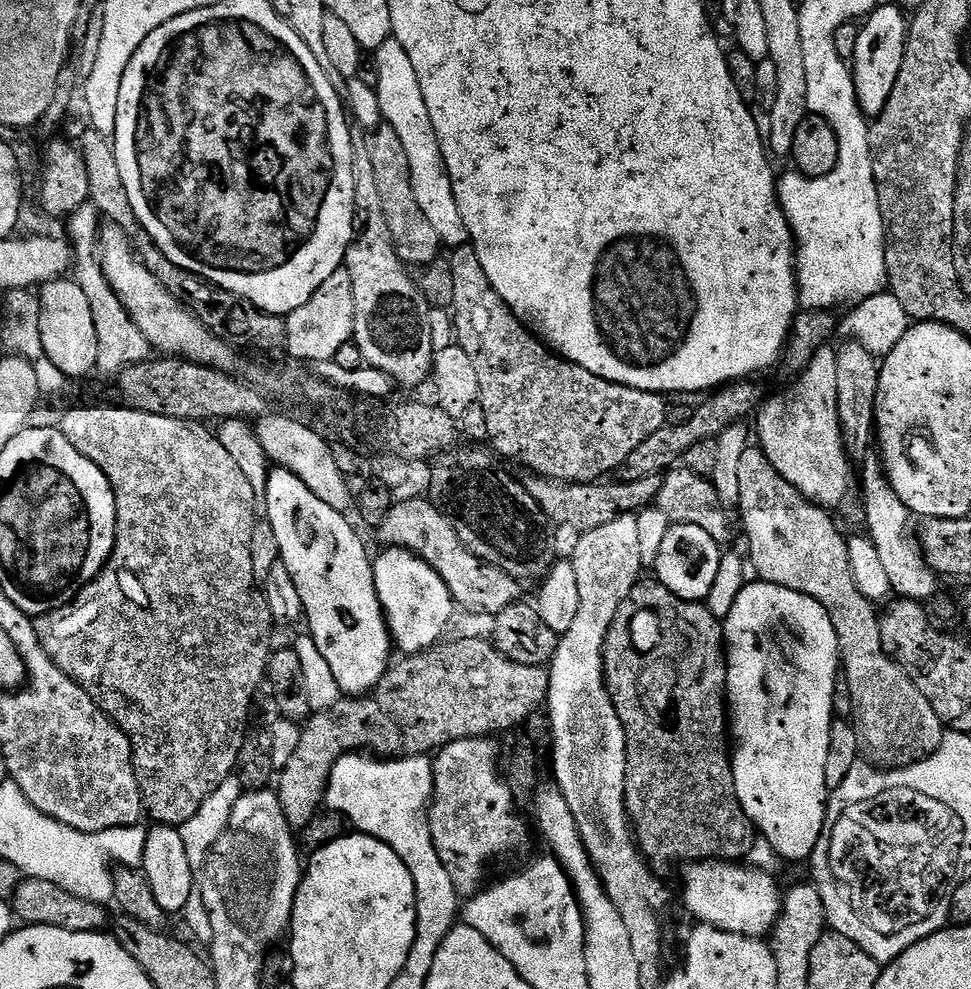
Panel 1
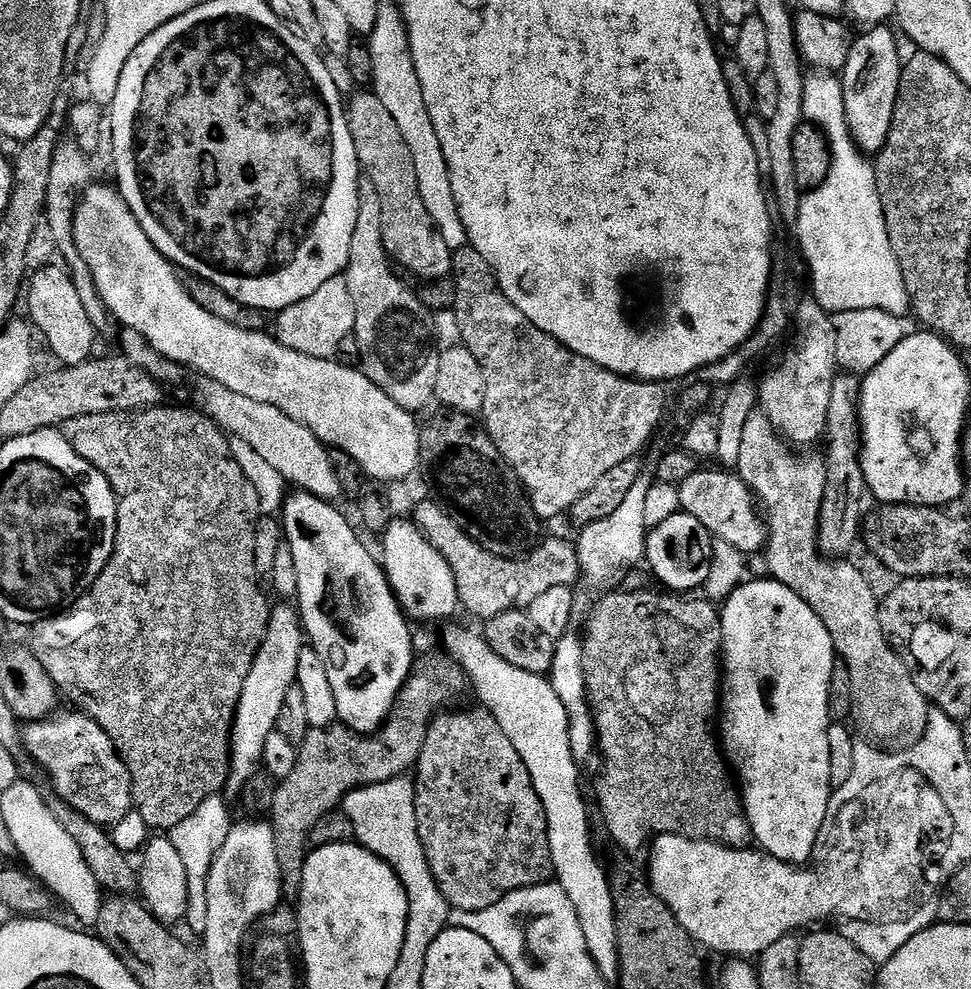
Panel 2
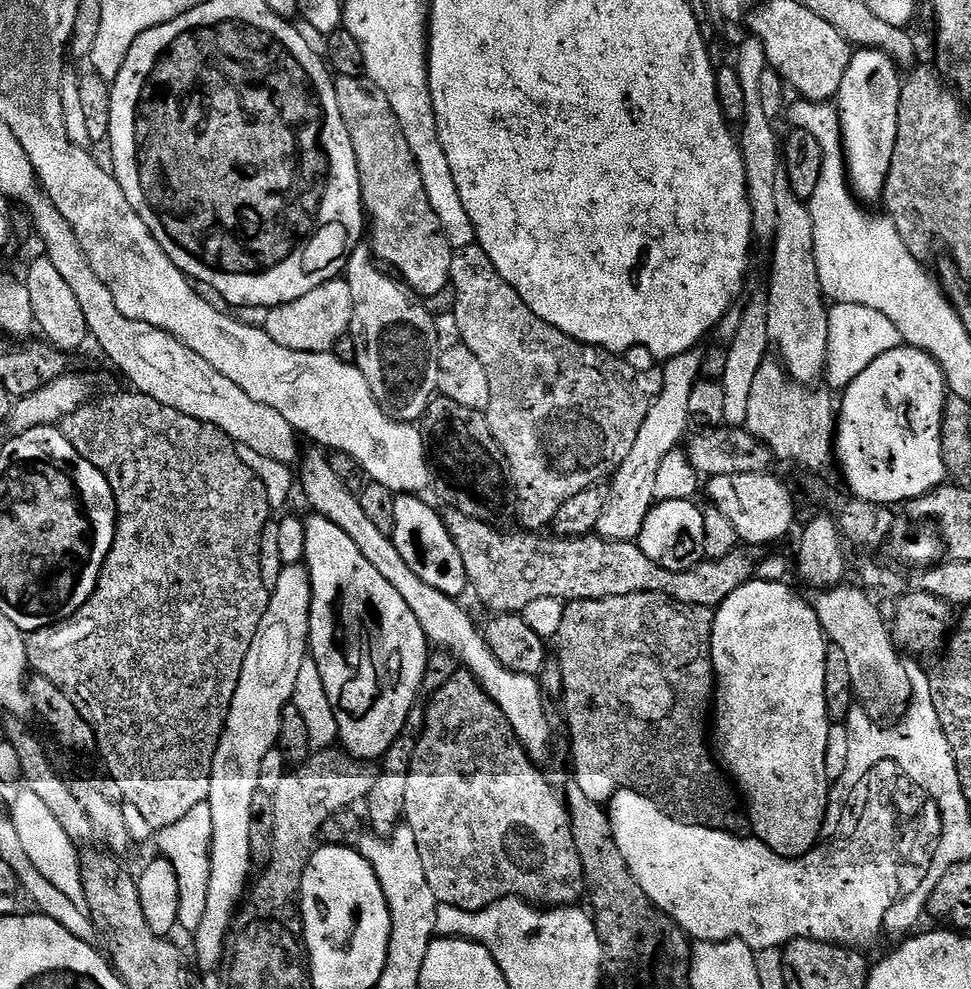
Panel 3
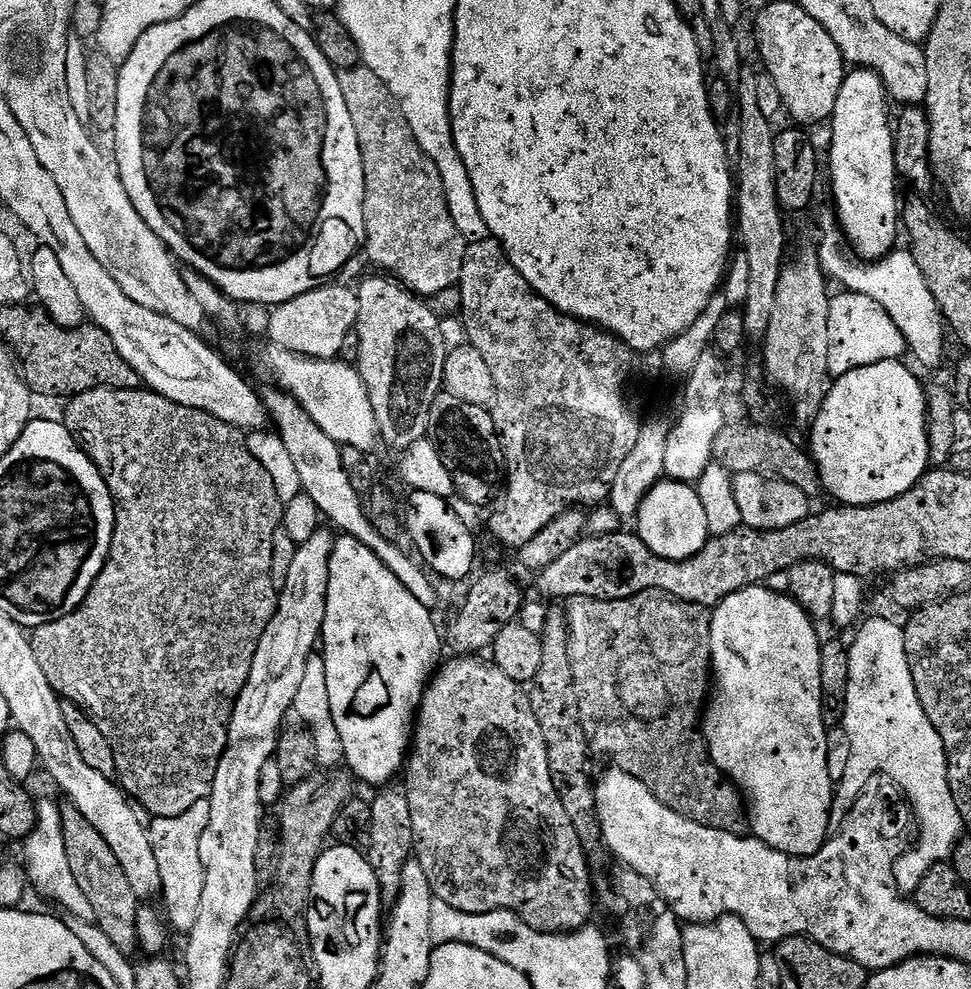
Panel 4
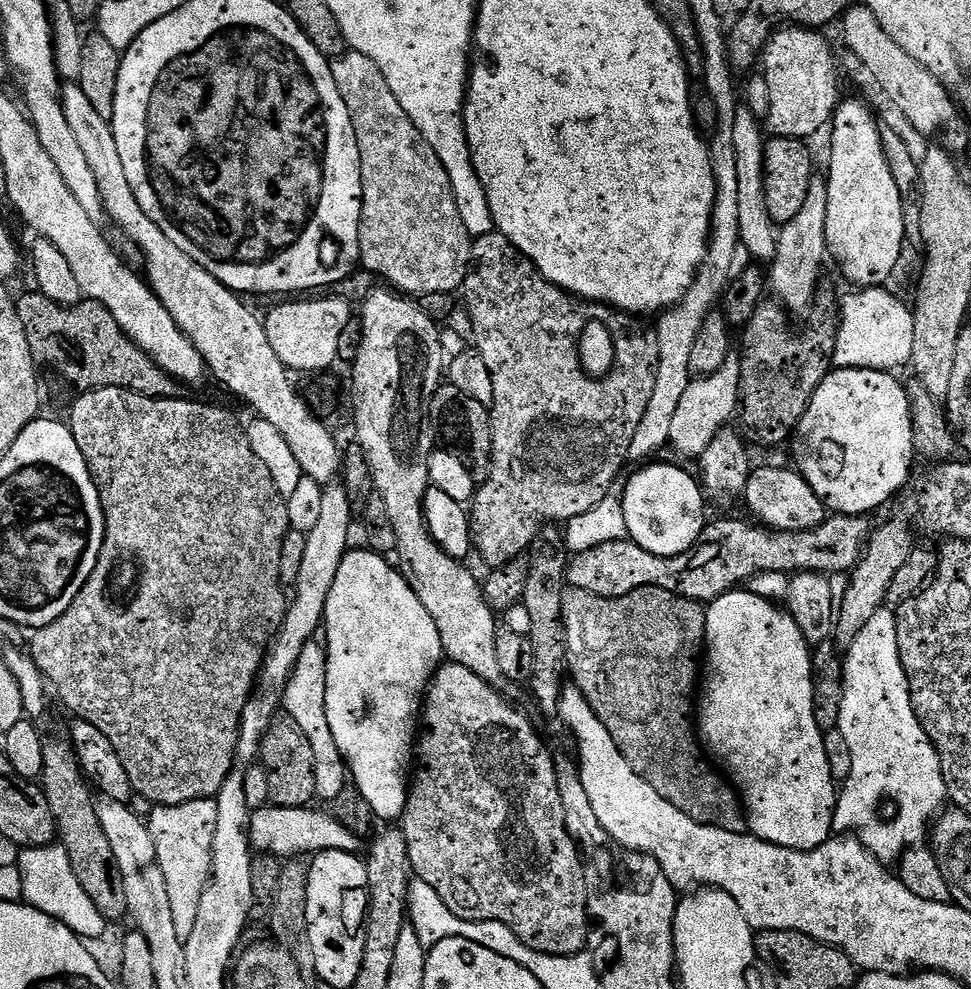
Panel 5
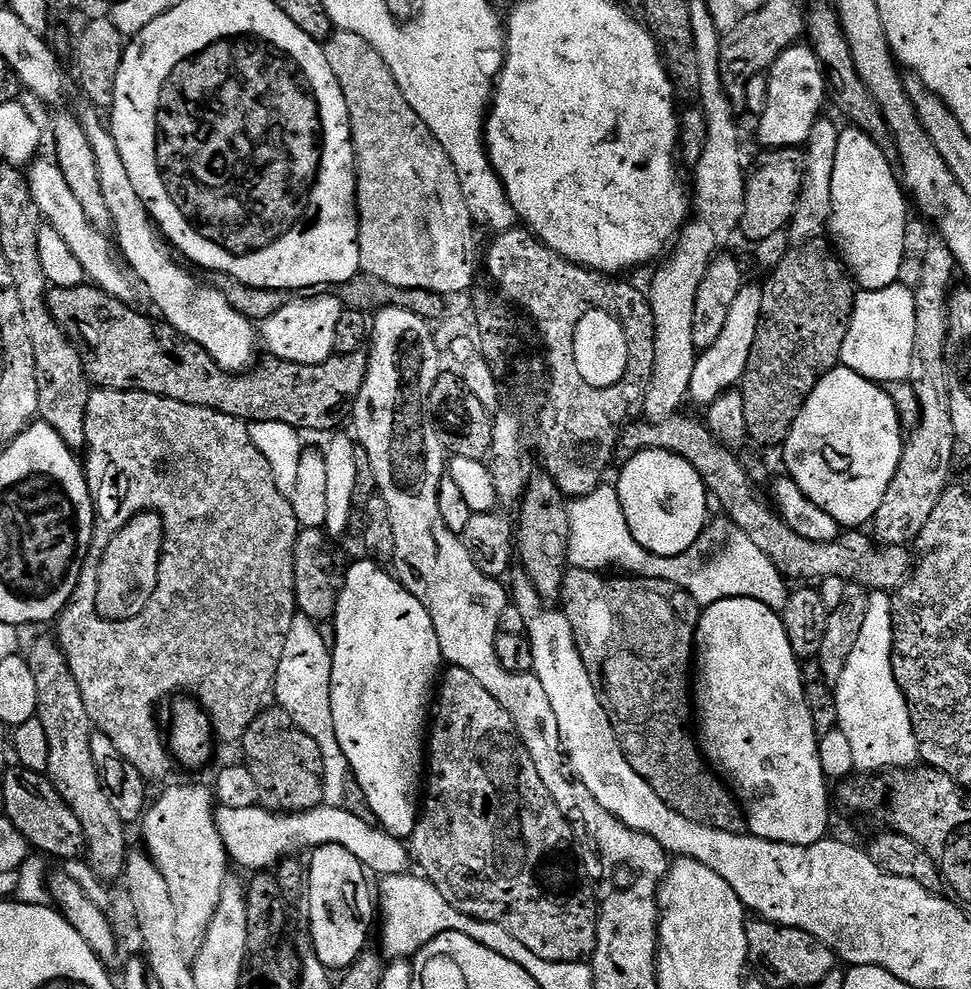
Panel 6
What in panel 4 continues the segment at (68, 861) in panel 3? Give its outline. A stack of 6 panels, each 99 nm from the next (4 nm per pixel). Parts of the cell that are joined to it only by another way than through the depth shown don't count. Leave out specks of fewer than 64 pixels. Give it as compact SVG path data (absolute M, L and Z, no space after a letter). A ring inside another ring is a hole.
M40 800L36 805L36 825L23 841L24 864L28 867L28 876L32 884L48 900L53 900L70 916L94 921L94 909L90 901L78 890L78 882L74 882L74 874L70 874L70 862L66 862L66 846L62 842L62 818L60 804L52 800Z

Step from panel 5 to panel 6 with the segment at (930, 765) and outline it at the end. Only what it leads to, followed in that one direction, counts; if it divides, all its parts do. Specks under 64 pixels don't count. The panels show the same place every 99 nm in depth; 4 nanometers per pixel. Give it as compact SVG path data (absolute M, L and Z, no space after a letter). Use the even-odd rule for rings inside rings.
M873 591L869 595L858 642L850 650L846 670L842 670L842 678L834 691L836 722L850 742L857 773L908 770L920 760L920 744L912 728L908 699L902 694L892 669L892 596L889 593Z

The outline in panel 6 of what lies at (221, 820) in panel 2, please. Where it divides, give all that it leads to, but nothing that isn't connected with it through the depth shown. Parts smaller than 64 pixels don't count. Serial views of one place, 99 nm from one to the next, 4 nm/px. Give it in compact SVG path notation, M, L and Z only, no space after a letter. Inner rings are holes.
M176 784L151 801L143 824L143 847L158 866L162 878L166 878L170 898L174 898L174 910L178 910L178 938L185 949L195 949L204 940L218 909L223 884L230 877L228 851L224 848L222 834L218 834L214 815L213 789Z

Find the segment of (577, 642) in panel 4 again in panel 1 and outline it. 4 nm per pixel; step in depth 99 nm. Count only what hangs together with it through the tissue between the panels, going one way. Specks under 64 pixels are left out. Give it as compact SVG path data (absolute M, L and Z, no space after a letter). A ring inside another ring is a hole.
M655 578L645 579L634 586L634 590L622 602L604 643L604 680L608 683L608 693L614 702L614 710L622 722L628 743L628 765L626 766L626 794L624 804L628 807L628 818L632 822L636 843L644 859L657 873L671 866L675 860L699 862L714 860L717 862L740 862L745 859L750 821L738 802L734 786L734 770L730 755L730 724L726 719L726 689L728 687L728 661L726 659L726 641L722 621L710 614L707 603L678 598Z

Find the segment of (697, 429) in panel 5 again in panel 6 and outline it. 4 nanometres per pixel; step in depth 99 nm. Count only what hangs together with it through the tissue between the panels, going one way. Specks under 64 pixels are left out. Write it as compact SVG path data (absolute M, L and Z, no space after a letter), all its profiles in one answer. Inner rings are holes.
M748 282L738 298L734 298L730 314L726 314L726 322L722 325L722 334L718 334L714 346L703 349L696 357L688 391L688 400L691 403L701 406L713 404L723 392L735 389L743 381L744 371L750 362L750 350L754 350L754 338L758 334L763 297L763 287L759 283L756 285Z

